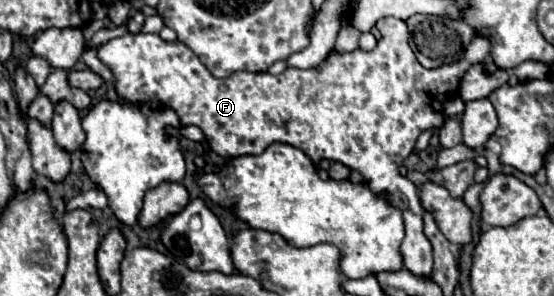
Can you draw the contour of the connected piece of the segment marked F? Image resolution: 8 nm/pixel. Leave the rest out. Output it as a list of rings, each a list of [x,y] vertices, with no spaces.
[[[381,18],[379,20],[381,40],[377,48],[371,52],[353,50],[347,54],[331,52],[329,58],[313,70],[299,70],[287,68],[283,74],[271,76],[267,72],[235,72],[229,78],[215,78],[211,72],[201,64],[201,60],[181,42],[165,42],[159,34],[125,34],[113,38],[97,50],[99,60],[113,72],[115,76],[115,92],[131,104],[145,104],[149,102],[155,106],[165,106],[175,110],[181,124],[195,124],[203,130],[205,138],[211,144],[211,150],[223,158],[235,158],[245,154],[261,154],[273,142],[291,144],[301,148],[313,162],[321,158],[341,162],[351,170],[363,174],[367,186],[375,190],[375,194],[387,194],[395,206],[403,212],[405,220],[405,240],[401,242],[403,266],[419,276],[431,276],[433,270],[433,254],[431,242],[423,234],[423,208],[419,202],[419,194],[413,182],[399,174],[399,166],[411,154],[415,140],[421,132],[431,128],[441,128],[445,122],[443,102],[449,96],[459,94],[459,82],[463,74],[477,62],[489,54],[491,44],[483,36],[475,36],[471,46],[463,52],[459,62],[451,62],[447,66],[439,66],[435,70],[427,70],[415,58],[409,40],[407,40],[407,24],[397,18]]]

